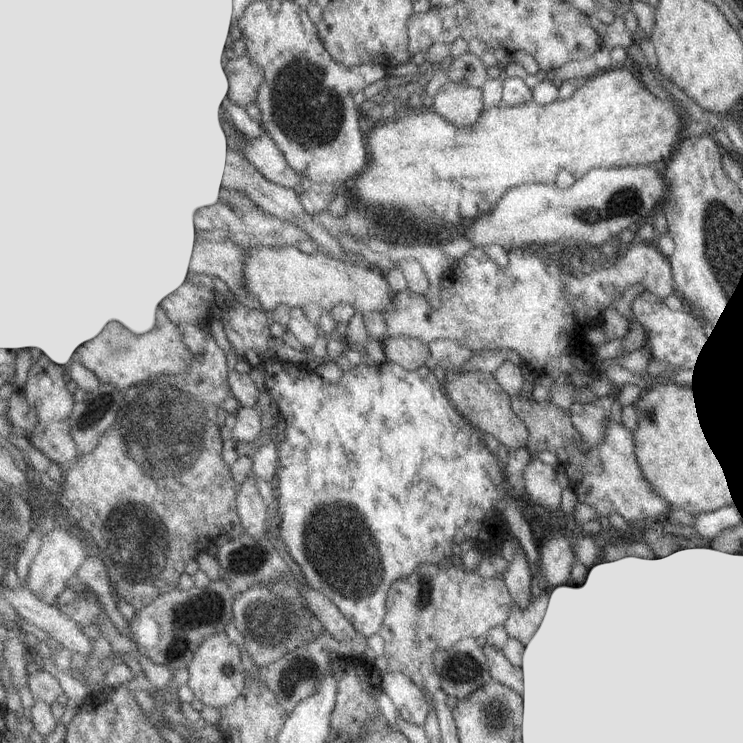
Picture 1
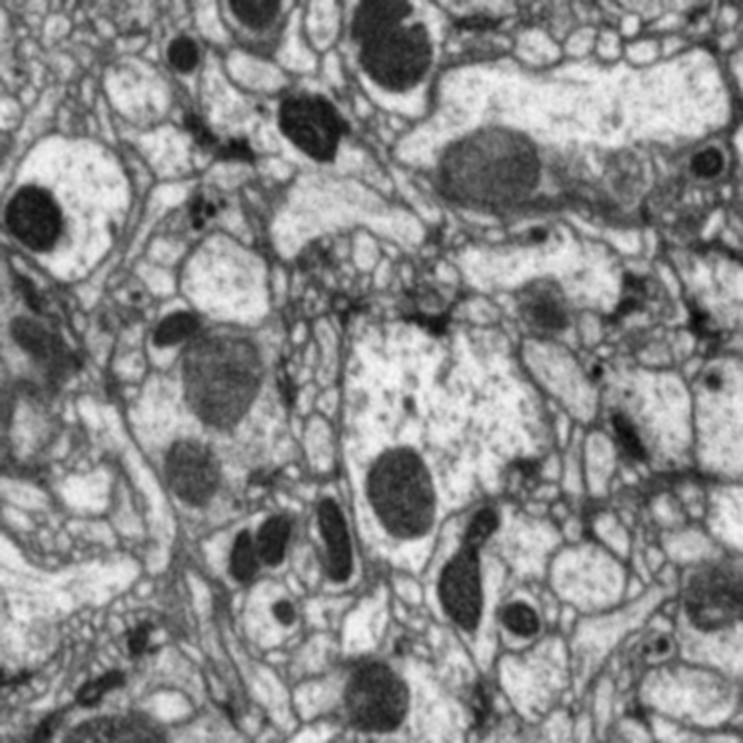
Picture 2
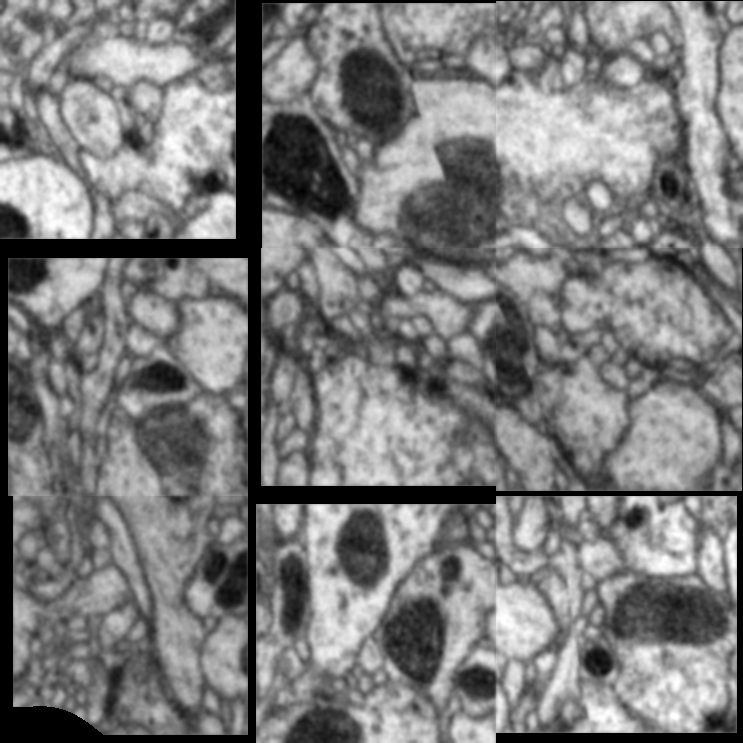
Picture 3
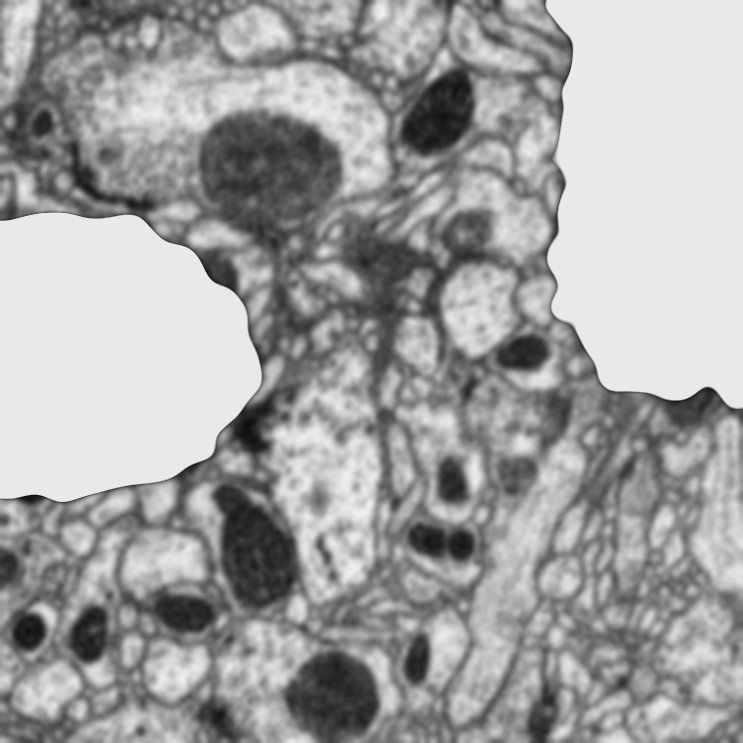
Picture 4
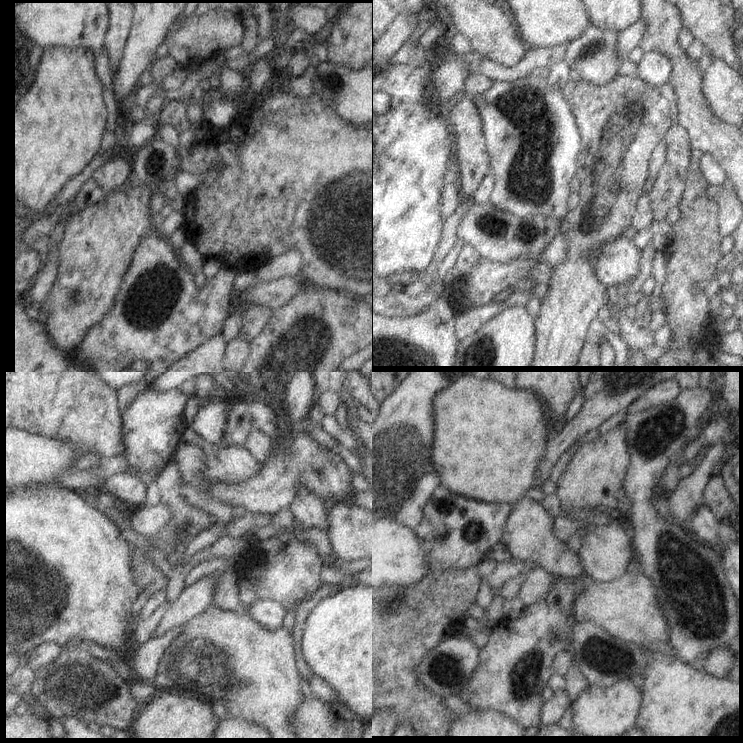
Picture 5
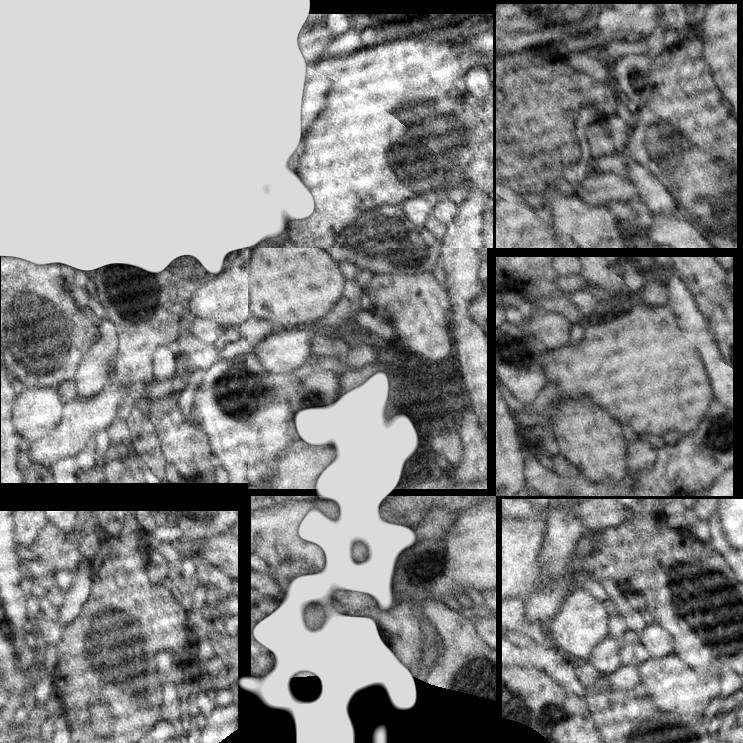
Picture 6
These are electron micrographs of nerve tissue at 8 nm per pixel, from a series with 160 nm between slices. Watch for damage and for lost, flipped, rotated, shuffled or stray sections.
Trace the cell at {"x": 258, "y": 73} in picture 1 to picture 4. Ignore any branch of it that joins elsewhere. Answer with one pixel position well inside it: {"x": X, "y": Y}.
{"x": 468, "y": 44}

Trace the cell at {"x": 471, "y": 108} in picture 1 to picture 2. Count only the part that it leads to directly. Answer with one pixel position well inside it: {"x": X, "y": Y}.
{"x": 535, "y": 46}

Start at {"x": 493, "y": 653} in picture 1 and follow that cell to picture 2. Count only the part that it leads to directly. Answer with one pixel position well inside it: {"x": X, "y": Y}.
{"x": 594, "y": 637}

